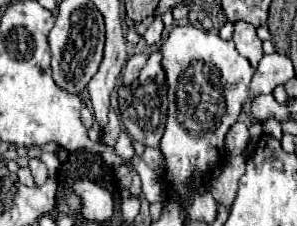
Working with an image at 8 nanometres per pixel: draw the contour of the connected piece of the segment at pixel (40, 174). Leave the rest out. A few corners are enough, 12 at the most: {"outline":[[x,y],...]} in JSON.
{"outline":[[29,159],[35,185],[47,181],[47,167],[39,159]]}

